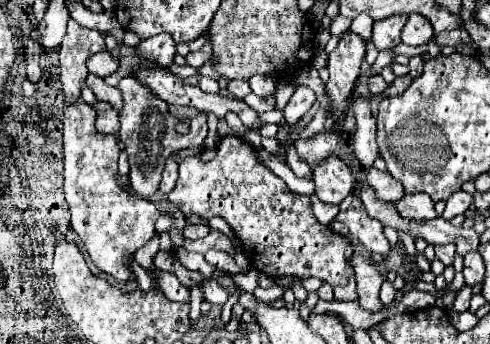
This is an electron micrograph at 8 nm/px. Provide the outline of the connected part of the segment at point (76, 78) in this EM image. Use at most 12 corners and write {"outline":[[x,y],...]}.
{"outline":[[72,18],[60,48],[66,100],[80,98],[86,60],[108,52],[98,30]]}

